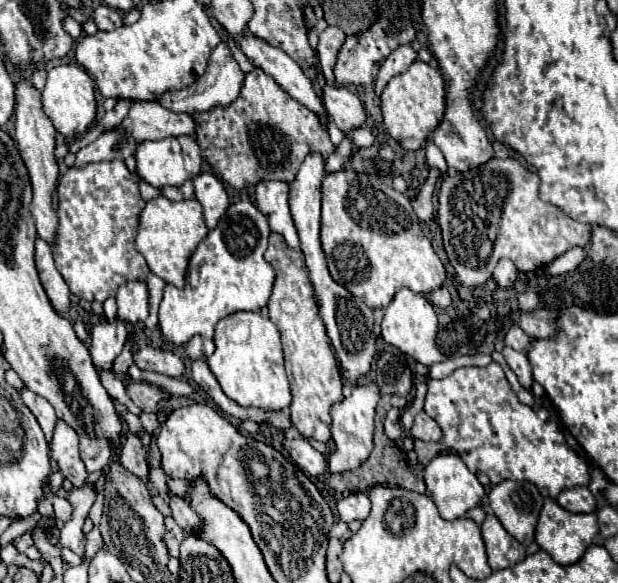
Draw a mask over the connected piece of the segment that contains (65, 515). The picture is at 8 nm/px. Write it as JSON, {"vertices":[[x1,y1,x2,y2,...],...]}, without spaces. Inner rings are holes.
{"vertices":[[52,496,52,506,54,506,54,514,56,514,56,520,58,522,66,522,72,514,72,506,68,500,64,498,58,498,58,496]]}

